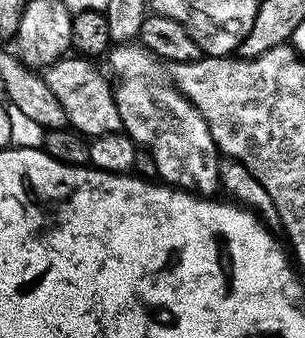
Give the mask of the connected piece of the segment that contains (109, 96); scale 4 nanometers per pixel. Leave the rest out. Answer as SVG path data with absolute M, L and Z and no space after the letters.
M70 54L45 68L44 75L48 90L56 94L56 102L64 106L66 123L87 138L103 136L121 129L122 122L118 108L114 105L114 89L107 73L94 68L95 61Z

